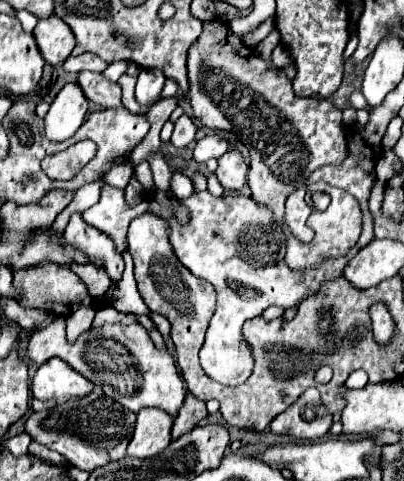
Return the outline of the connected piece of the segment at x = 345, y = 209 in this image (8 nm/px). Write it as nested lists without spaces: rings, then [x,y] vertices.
[[[333,198],[329,208],[325,210],[325,216],[319,216],[319,220],[313,220],[313,230],[315,230],[315,236],[307,244],[297,238],[289,238],[285,260],[293,270],[305,270],[325,258],[341,256],[357,242],[359,232],[361,232],[361,208],[357,200],[355,198]]]

